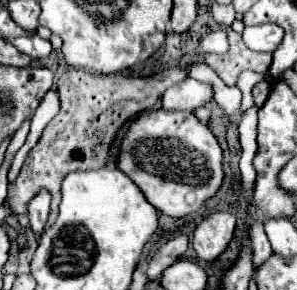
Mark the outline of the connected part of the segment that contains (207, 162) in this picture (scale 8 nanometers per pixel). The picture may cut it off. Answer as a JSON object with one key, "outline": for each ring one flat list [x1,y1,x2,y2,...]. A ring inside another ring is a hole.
{"outline":[[144,111,128,127,116,165,138,185,146,201,168,217,198,211,222,185,222,149,210,129,190,111]]}

